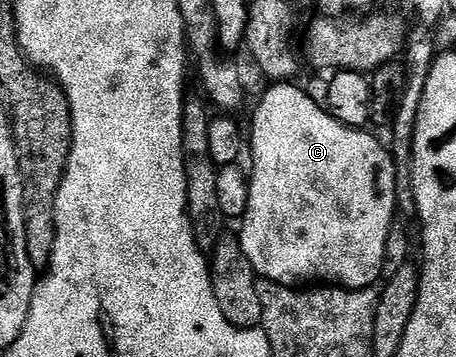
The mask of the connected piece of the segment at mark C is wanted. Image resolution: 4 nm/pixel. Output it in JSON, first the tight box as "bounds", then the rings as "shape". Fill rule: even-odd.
{"bounds":[240,83,398,289],"shape":[[[274,83],[269,87],[270,90],[263,95],[262,98],[258,101],[258,110],[254,113],[254,134],[249,134],[248,145],[254,148],[254,170],[251,168],[249,170],[248,176],[252,182],[252,192],[248,195],[248,211],[245,213],[242,218],[240,218],[240,225],[242,225],[242,233],[240,232],[240,240],[242,242],[242,250],[244,255],[248,255],[248,263],[252,263],[255,273],[258,274],[259,278],[265,279],[267,281],[274,281],[278,285],[288,285],[291,287],[310,287],[315,283],[321,283],[326,287],[337,287],[339,289],[368,289],[371,288],[377,282],[381,275],[381,264],[384,262],[384,251],[385,244],[388,242],[388,235],[390,230],[395,227],[396,220],[394,220],[394,213],[396,214],[396,206],[398,200],[396,199],[396,171],[394,170],[394,159],[389,148],[386,149],[373,137],[372,134],[366,133],[365,128],[353,129],[351,125],[345,125],[340,123],[338,120],[332,116],[321,104],[318,105],[305,93],[302,89],[297,89],[297,84],[294,83]]]}

